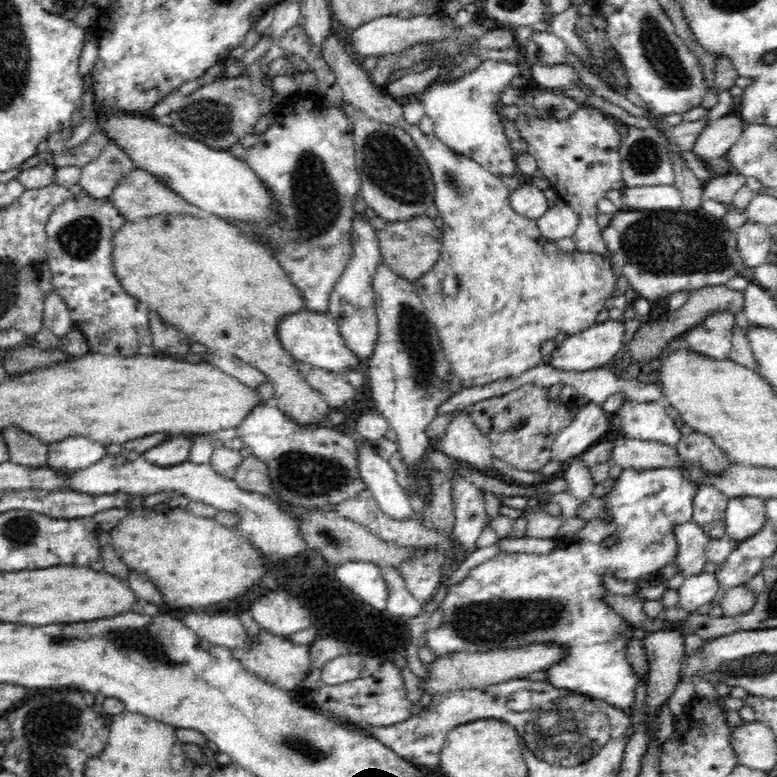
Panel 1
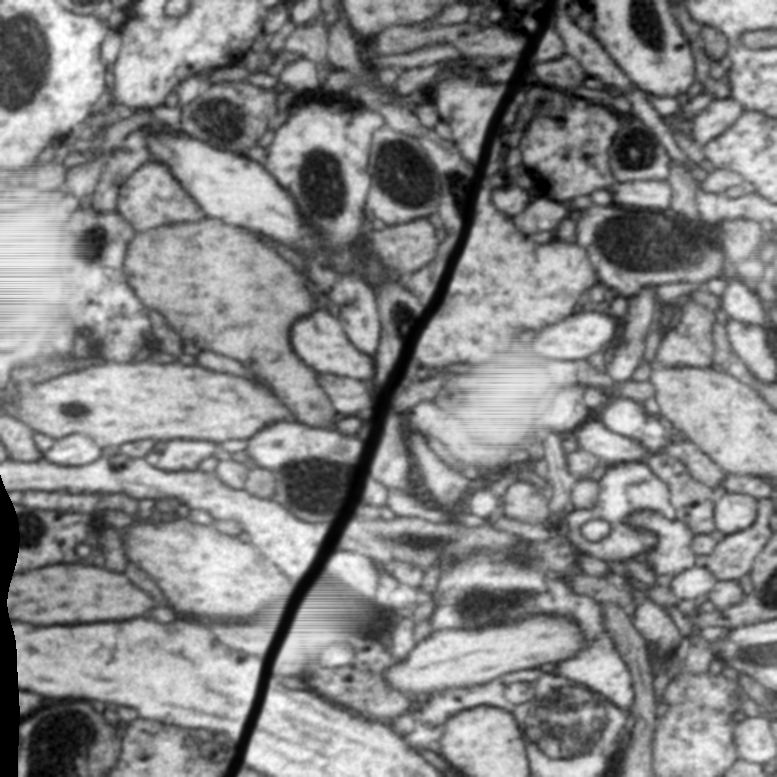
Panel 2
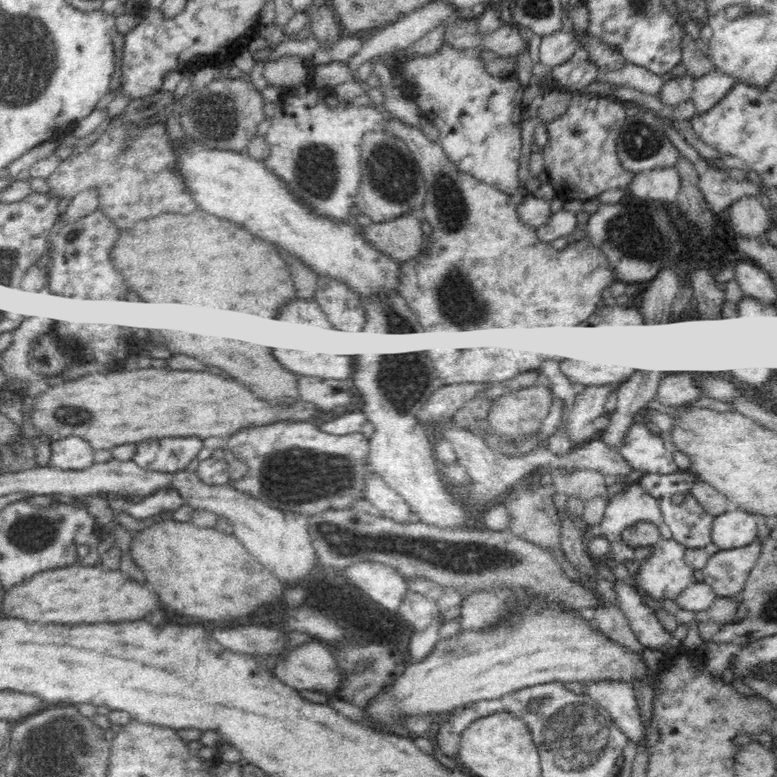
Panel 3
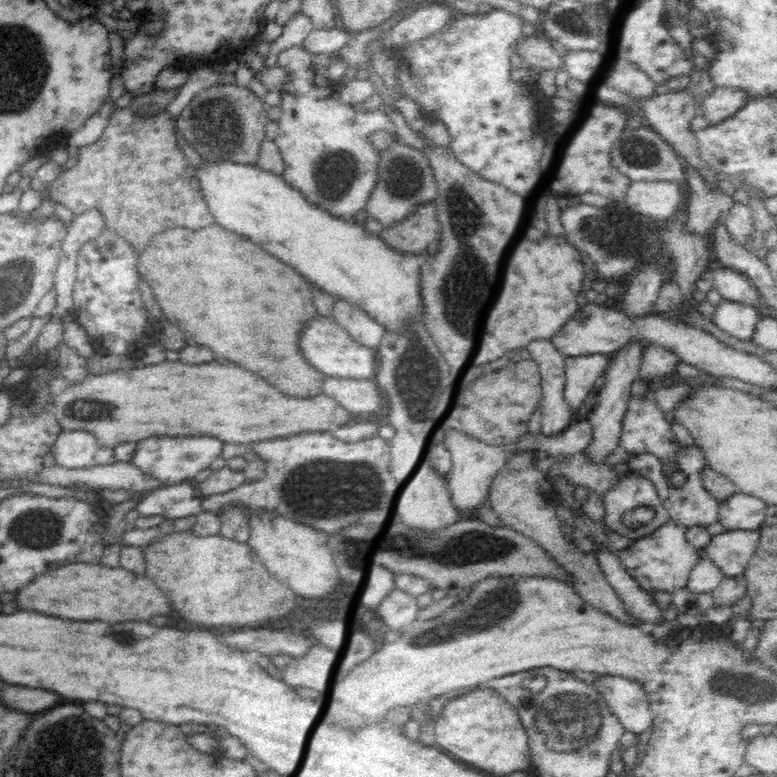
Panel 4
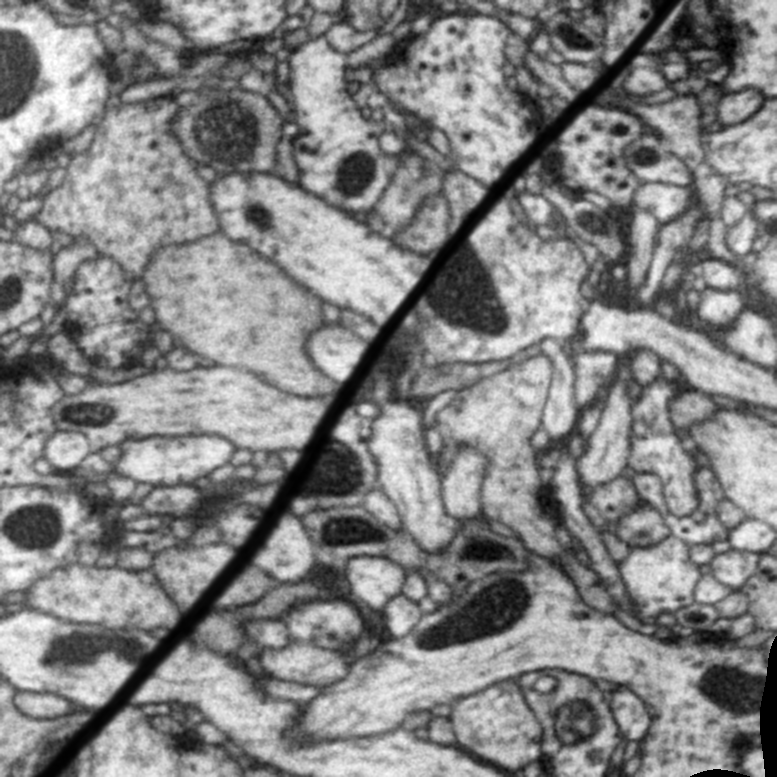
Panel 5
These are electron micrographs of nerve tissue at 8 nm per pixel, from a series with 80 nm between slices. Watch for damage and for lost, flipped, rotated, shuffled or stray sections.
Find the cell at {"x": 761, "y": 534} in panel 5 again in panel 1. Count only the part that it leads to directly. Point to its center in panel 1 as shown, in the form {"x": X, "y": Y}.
{"x": 745, "y": 518}

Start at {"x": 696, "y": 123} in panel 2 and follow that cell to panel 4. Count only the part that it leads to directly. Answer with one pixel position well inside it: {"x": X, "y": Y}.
{"x": 723, "y": 102}

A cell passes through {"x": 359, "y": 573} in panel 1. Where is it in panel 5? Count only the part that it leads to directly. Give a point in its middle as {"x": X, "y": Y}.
{"x": 375, "y": 580}

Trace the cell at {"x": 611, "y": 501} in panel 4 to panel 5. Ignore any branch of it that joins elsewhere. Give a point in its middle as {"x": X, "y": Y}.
{"x": 646, "y": 528}

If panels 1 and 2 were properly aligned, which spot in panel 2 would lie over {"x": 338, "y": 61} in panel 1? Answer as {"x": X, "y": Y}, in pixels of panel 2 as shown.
{"x": 352, "y": 66}

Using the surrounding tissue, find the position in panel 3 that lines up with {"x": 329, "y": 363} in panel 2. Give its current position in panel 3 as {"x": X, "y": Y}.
{"x": 301, "y": 365}

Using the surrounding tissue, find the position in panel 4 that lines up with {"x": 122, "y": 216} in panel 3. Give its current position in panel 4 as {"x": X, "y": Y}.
{"x": 134, "y": 225}

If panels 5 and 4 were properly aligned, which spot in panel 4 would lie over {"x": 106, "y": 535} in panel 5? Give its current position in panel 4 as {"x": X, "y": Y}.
{"x": 111, "y": 535}

